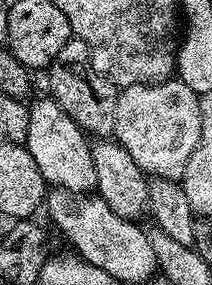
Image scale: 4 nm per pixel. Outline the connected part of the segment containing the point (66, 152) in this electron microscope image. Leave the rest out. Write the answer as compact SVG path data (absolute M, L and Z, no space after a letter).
M44 95L41 101L35 101L30 105L30 131L26 144L30 155L34 155L34 163L38 163L38 171L42 171L49 186L71 193L92 193L96 187L96 172L89 134L66 115L51 96Z

